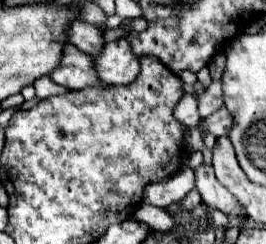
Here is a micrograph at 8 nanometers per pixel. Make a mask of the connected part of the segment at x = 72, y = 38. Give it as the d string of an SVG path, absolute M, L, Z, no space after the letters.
M75 21L69 27L69 43L75 45L79 51L85 51L93 57L105 45L103 31L99 31L95 25L89 25L89 23L83 23L83 21Z

